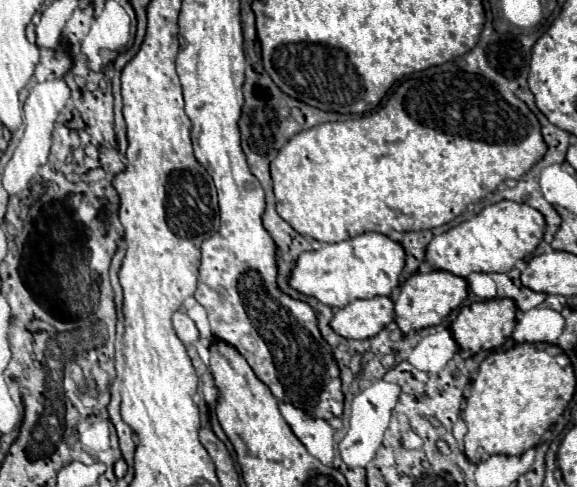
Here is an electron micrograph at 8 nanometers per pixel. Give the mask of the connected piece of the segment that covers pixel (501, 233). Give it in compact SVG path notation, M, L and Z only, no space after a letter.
M510 200L486 206L474 218L434 236L426 250L426 260L432 268L448 270L456 276L466 278L470 272L510 272L520 258L526 258L542 242L546 230L544 216L528 206Z

